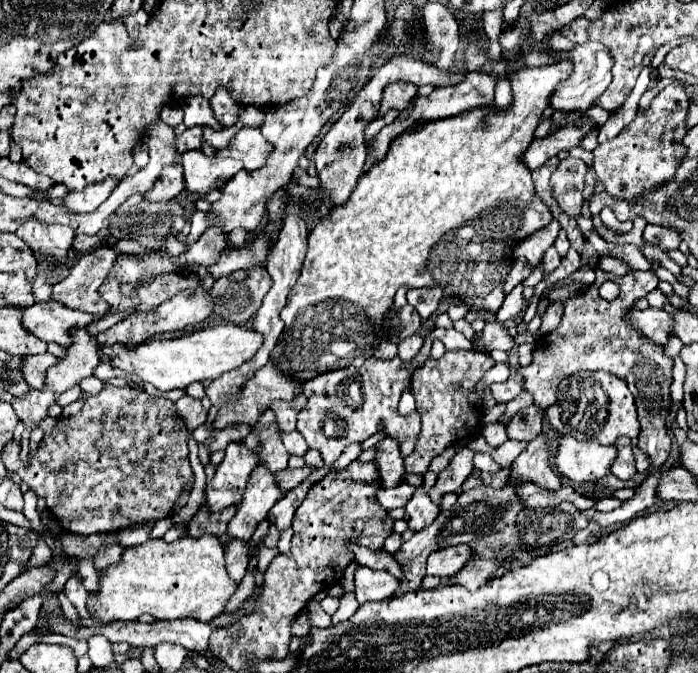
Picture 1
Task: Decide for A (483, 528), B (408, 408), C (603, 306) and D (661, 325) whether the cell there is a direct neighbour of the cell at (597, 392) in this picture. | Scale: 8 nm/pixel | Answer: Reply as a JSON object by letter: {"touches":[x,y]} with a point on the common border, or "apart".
{"A":"apart","B":"apart","C":{"touches":[612,375]},"D":"apart"}

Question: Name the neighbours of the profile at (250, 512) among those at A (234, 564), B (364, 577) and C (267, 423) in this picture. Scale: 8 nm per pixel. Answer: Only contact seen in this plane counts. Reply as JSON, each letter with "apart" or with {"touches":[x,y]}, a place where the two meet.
{"A":{"touches":[235,538]},"B":"apart","C":{"touches":[268,466]}}

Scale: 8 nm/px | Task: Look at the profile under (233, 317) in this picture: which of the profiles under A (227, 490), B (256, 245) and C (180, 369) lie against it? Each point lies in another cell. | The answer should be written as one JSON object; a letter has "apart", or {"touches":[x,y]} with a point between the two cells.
{"A":"apart","B":{"touches":[240,269]},"C":{"touches":[230,323]}}

